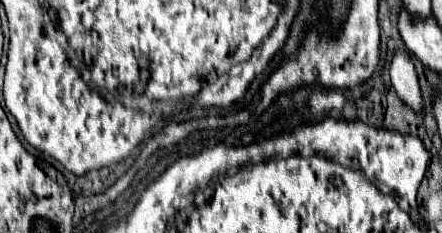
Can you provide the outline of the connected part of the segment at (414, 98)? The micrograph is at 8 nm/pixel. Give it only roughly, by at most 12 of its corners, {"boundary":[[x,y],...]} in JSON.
{"boundary":[[402,50],[390,62],[402,104],[424,116],[426,102],[414,64]]}

